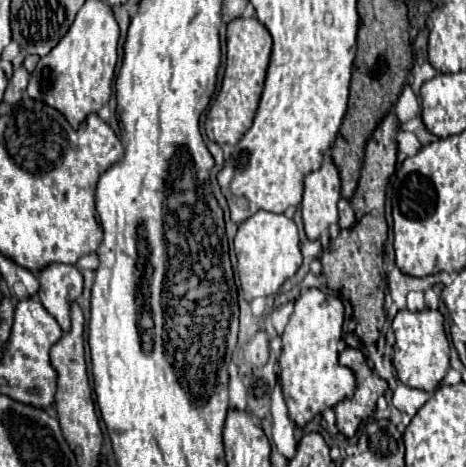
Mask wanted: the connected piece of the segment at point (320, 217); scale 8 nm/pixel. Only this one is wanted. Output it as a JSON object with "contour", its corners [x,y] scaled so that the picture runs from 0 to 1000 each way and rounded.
{"contour":[[[708,334],[695,338],[691,355],[661,373],[657,385],[652,385],[652,424],[648,424],[648,471],[652,471],[652,497],[657,497],[657,510],[661,514],[682,514],[708,480],[725,475],[725,437],[730,428],[730,381],[725,381],[725,364],[712,347]]]}

